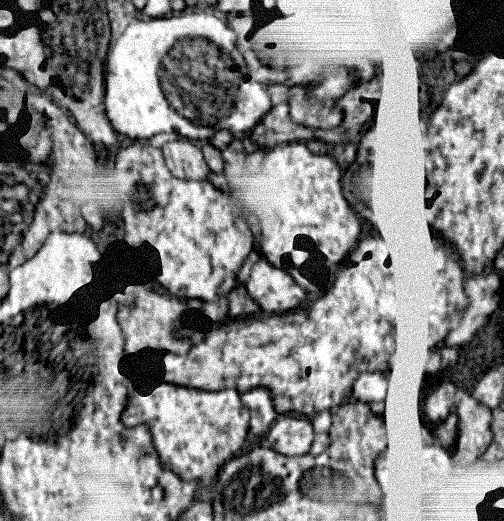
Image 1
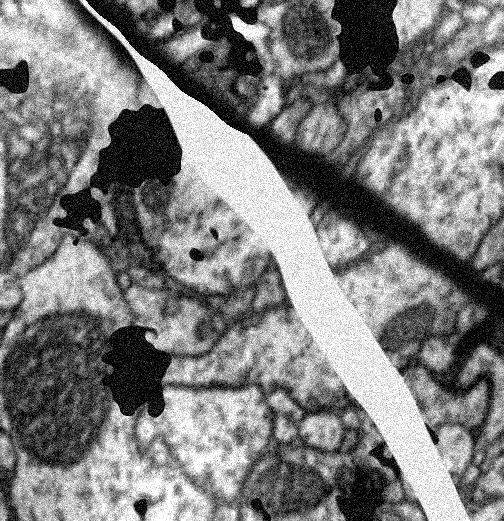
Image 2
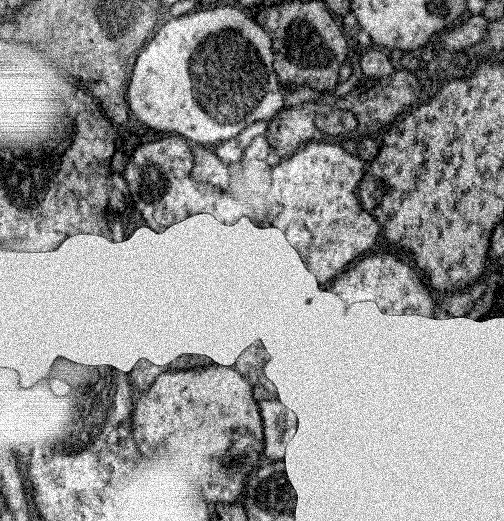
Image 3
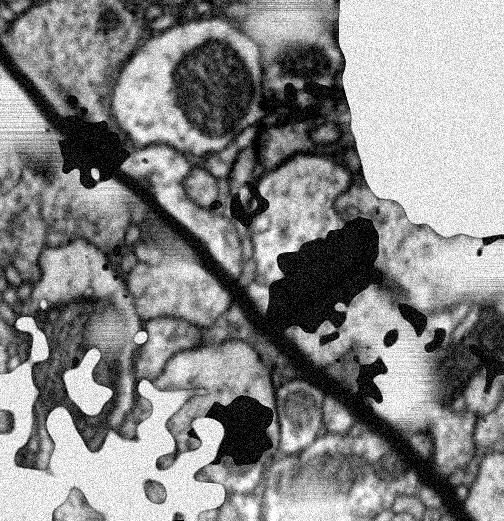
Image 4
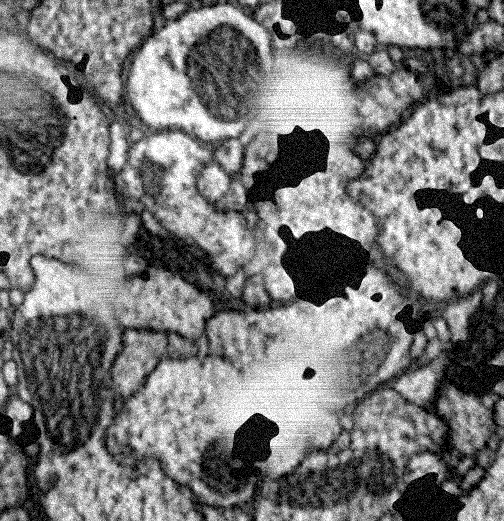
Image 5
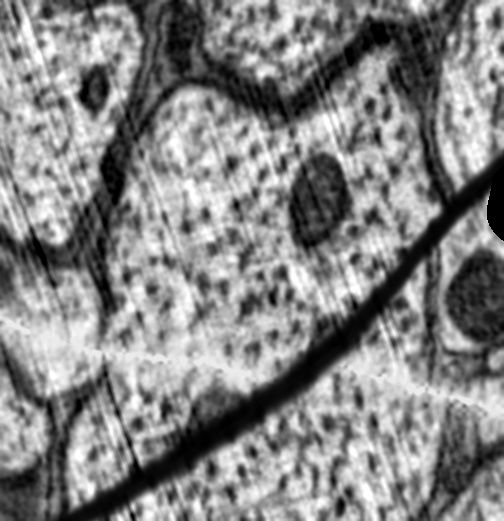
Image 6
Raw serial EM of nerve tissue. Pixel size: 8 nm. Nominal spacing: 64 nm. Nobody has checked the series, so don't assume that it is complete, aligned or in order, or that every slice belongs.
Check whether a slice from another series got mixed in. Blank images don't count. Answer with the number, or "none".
6

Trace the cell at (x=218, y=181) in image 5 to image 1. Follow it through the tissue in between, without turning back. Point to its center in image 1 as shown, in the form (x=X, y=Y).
(x=186, y=161)

